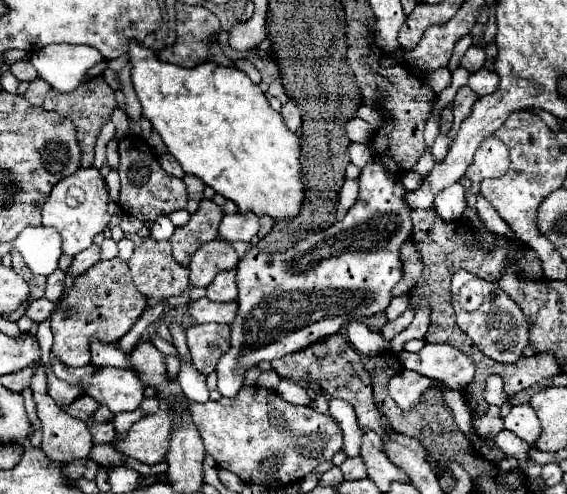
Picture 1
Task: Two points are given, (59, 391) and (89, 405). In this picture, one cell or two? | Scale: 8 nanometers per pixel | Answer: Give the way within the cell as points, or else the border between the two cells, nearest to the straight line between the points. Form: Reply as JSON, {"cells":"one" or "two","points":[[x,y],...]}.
{"cells":"two","points":[[64,408],[70,406],[74,401],[76,401],[76,399],[82,398],[85,394]]}

